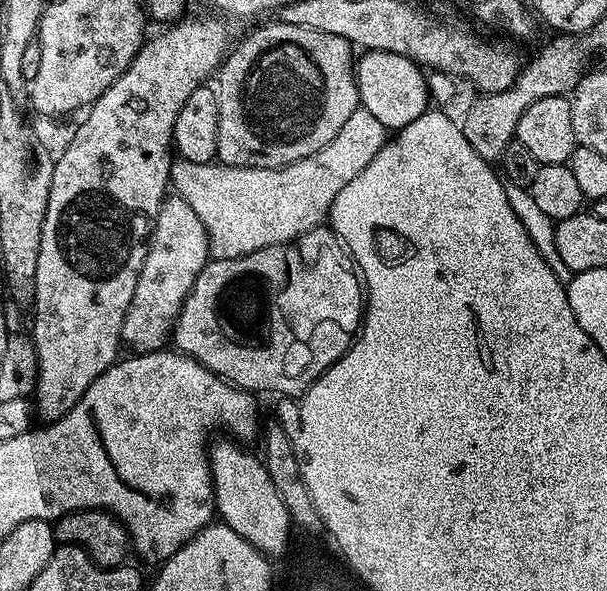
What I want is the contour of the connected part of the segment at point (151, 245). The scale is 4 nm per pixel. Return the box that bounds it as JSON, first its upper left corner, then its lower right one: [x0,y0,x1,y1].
[123,194,209,353]

